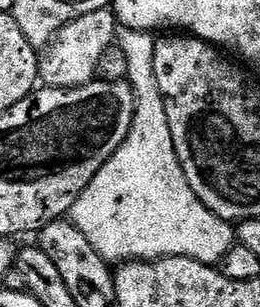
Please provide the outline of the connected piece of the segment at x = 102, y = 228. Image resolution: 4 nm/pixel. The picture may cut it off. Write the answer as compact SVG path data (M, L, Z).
M121 27L118 47L126 58L126 79L136 90L136 110L126 142L94 174L90 186L74 202L70 219L94 250L109 262L131 259L159 260L162 256L185 256L215 265L219 256L234 248L234 228L218 218L194 194L180 165L166 118L166 102L154 74L157 37L150 32Z

